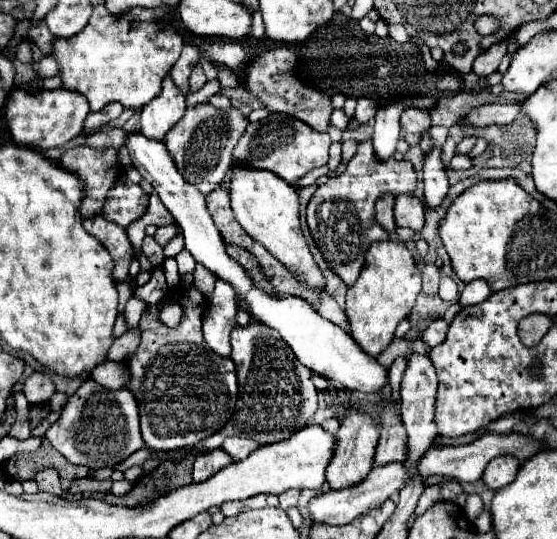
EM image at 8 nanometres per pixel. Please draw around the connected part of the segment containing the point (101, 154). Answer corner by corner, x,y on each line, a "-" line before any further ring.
86,145
68,149
60,157
60,165
74,173
82,185
84,185
84,197
82,197
82,219
94,217
102,211
102,203
106,199
108,189
118,181
122,175
122,167
116,159
114,149
106,151
94,151

